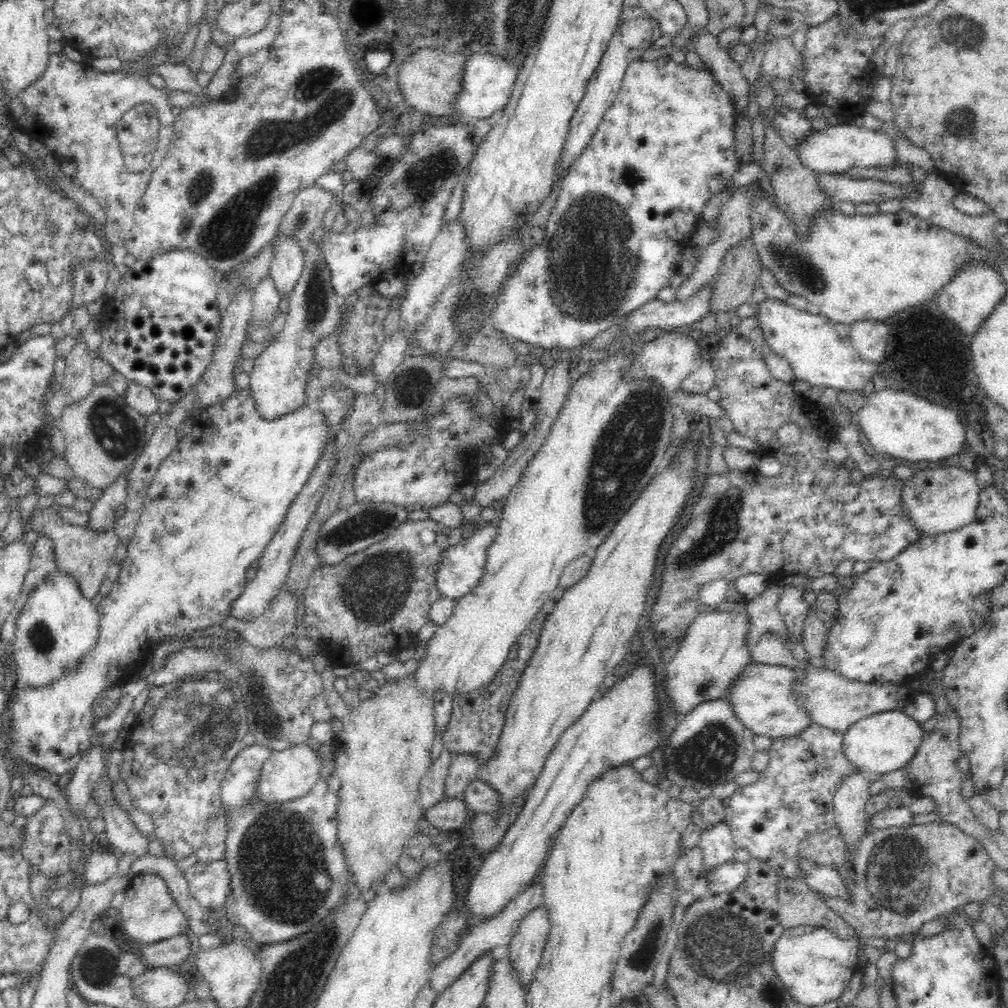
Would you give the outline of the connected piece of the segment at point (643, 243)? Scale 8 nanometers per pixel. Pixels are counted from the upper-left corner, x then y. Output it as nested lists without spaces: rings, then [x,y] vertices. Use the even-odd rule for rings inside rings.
[[[660,57],[659,59],[652,61],[640,61],[640,58],[632,60],[632,62],[630,62],[628,71],[624,76],[622,87],[620,92],[618,93],[618,96],[616,96],[616,98],[613,100],[612,106],[604,113],[604,116],[602,117],[602,120],[600,121],[596,132],[594,132],[584,152],[582,152],[582,154],[580,154],[580,156],[576,158],[576,160],[569,166],[567,170],[567,175],[561,183],[561,190],[545,229],[546,234],[544,240],[540,245],[536,245],[532,248],[532,250],[528,251],[525,254],[525,259],[519,264],[519,267],[517,268],[516,272],[512,274],[512,277],[506,278],[506,280],[502,284],[502,287],[500,288],[500,291],[494,297],[493,302],[487,309],[488,320],[492,323],[492,325],[494,325],[494,328],[504,332],[504,334],[512,338],[512,340],[526,342],[526,344],[533,344],[536,347],[544,348],[546,350],[550,350],[550,348],[552,348],[552,350],[558,350],[558,348],[560,348],[560,350],[572,350],[579,344],[588,342],[588,340],[592,340],[592,338],[594,338],[596,334],[600,334],[602,330],[610,328],[610,322],[612,322],[612,324],[616,324],[616,322],[618,322],[618,316],[626,316],[626,314],[628,314],[629,312],[635,311],[643,304],[646,304],[647,302],[650,302],[650,300],[654,299],[660,289],[670,286],[670,276],[674,275],[677,272],[676,266],[680,249],[684,248],[684,246],[690,245],[688,238],[690,238],[694,230],[694,226],[696,226],[698,220],[701,219],[704,205],[706,204],[706,202],[708,202],[709,198],[712,198],[713,194],[723,191],[728,186],[728,184],[730,184],[732,176],[734,176],[734,173],[739,170],[739,167],[742,163],[740,162],[740,159],[737,158],[735,150],[734,119],[736,118],[736,115],[737,112],[735,110],[734,102],[732,102],[731,96],[726,94],[722,87],[720,87],[720,85],[718,85],[718,83],[714,81],[714,75],[712,75],[712,71],[708,69],[708,66],[703,65],[702,69],[690,69],[690,66],[687,66],[686,64],[678,65],[668,57]]]

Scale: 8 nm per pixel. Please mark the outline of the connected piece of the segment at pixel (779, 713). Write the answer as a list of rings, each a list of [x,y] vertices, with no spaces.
[[[748,663],[745,664],[743,671],[737,674],[733,683],[728,687],[725,699],[730,703],[734,716],[740,721],[740,724],[751,730],[753,734],[767,736],[771,739],[780,737],[791,737],[801,733],[810,723],[807,712],[797,705],[791,694],[790,687],[795,684],[796,673],[794,669],[786,666],[772,664]]]

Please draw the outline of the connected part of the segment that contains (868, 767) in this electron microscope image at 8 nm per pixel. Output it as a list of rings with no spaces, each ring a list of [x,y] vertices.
[[[900,709],[883,710],[853,722],[843,732],[843,753],[852,764],[855,764],[855,767],[858,768],[861,773],[886,776],[888,773],[895,772],[898,768],[902,768],[902,766],[906,766],[906,763],[917,751],[921,738],[922,729],[916,720],[912,720],[909,716],[906,716]]]

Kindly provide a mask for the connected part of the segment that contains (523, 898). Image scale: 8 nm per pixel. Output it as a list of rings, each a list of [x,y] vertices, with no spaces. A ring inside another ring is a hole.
[[[538,877],[532,881],[516,898],[513,898],[496,916],[489,918],[486,922],[482,922],[474,928],[470,928],[469,932],[462,937],[456,950],[450,953],[440,964],[433,965],[431,970],[430,983],[434,990],[438,993],[444,992],[448,986],[452,985],[466,969],[474,963],[474,960],[493,954],[496,959],[504,958],[509,954],[509,944],[511,943],[513,934],[517,931],[519,922],[531,911],[542,904],[544,896],[544,885]]]

